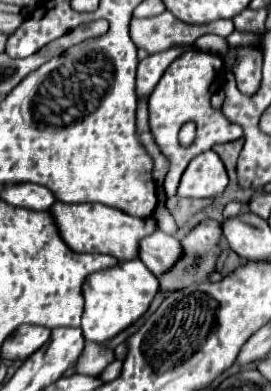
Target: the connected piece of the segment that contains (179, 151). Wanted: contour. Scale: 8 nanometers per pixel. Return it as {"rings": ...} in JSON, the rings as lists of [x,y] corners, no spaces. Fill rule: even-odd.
{"rings":[[[190,50],[184,52],[170,64],[155,86],[153,94],[149,97],[148,109],[151,132],[153,132],[161,152],[171,162],[169,174],[167,174],[165,184],[163,184],[167,196],[171,196],[171,198],[177,194],[181,174],[185,172],[187,164],[195,156],[211,150],[215,144],[227,144],[227,142],[243,138],[243,128],[229,122],[221,110],[215,110],[211,106],[211,96],[213,96],[213,92],[217,92],[223,86],[223,76],[225,76],[225,62],[221,56],[199,50]],[[185,122],[197,124],[197,136],[189,148],[181,148],[181,144],[177,142],[177,134]]]}

